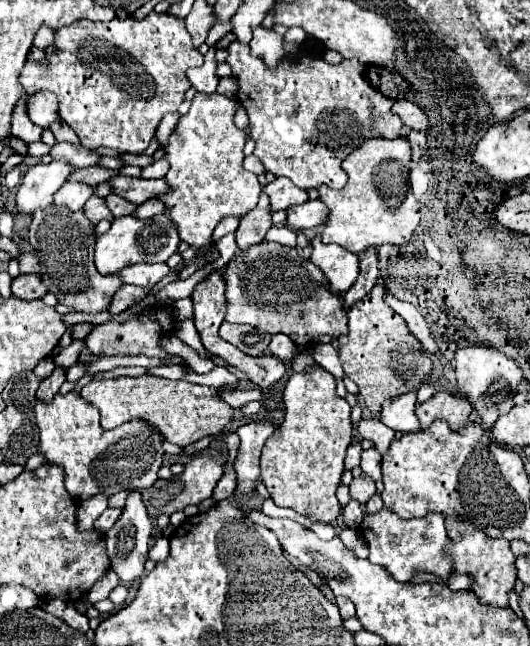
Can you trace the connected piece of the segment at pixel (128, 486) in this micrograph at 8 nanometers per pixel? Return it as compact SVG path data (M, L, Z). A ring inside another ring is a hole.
M78 392L68 394L56 394L50 402L38 400L34 406L36 422L40 428L40 452L46 456L48 464L58 464L66 470L66 490L76 500L88 500L94 494L106 494L112 496L120 490L144 490L156 482L156 474L164 460L164 438L154 430L148 422L142 420L130 420L114 430L102 430L100 426L100 414L96 406L90 406Z

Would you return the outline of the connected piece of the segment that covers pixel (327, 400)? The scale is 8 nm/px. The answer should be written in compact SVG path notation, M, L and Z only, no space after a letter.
M314 366L310 372L296 372L286 384L284 390L284 406L286 416L280 428L266 440L260 456L260 470L262 470L262 482L272 494L276 502L282 502L282 506L296 510L298 514L310 518L312 522L334 522L340 514L336 488L340 484L342 472L344 472L344 454L348 444L352 442L352 418L350 418L350 406L344 398L336 394L336 380L330 372L326 372L322 366Z

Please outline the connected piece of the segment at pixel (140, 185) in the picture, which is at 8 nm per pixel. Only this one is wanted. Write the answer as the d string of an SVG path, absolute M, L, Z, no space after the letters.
M116 176L110 180L114 186L114 192L128 202L144 204L146 200L158 198L160 194L170 192L170 186L164 180L144 180L144 178L128 178L128 176Z

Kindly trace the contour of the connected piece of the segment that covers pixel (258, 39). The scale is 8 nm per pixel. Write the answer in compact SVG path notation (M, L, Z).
M258 26L254 30L254 38L250 42L250 52L260 58L266 66L274 68L276 64L280 64L284 50L282 50L282 36L276 34L270 28L262 28Z

